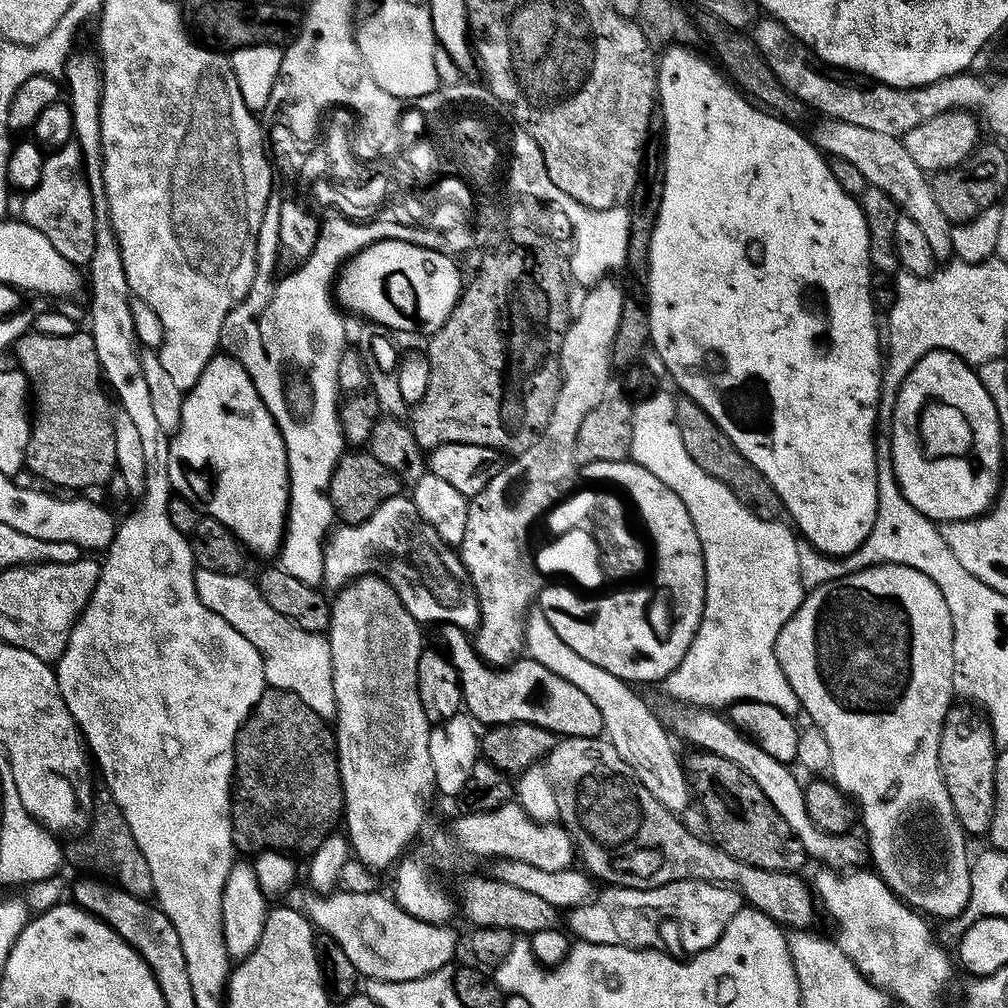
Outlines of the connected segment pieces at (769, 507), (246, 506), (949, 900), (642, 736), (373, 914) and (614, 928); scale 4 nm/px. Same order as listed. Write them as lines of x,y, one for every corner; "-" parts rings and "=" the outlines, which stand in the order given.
681,395
676,402
676,421
680,427
680,437
686,446
686,450
706,474
718,478
742,502
742,506
749,508
755,516
763,520
780,520
782,516
782,505
774,486
766,482
766,478
756,469
749,460
730,442
728,435
688,396
=
217,354
213,356
212,361
206,366
206,370
202,370
202,378
198,378
196,385
183,397
181,402
181,426
175,429
170,440
170,482
175,495
186,498
192,504
203,509
207,515
225,524
239,538
240,543
249,553
257,552
260,556
272,557
279,553
280,545
284,542
284,526
288,522
288,458
286,446
270,410
262,402
250,374
246,374
246,370
242,367
240,361
235,360
230,355
=
876,564
873,568
863,568
854,574
846,574
846,578
838,578
834,582
826,582
822,586
811,589
805,595
798,610
782,626
776,635
776,657
794,690
800,699
800,708
809,716
811,723
823,734
830,744
830,779
845,796
858,805
858,820
864,823
864,832
868,835
866,852
872,856
871,867
905,904
921,914
929,917
944,916
951,918
959,915
970,898
970,853
964,845
966,833
960,827
954,814
954,806
950,806
950,798
946,794
944,779
940,773
938,762
938,746
940,731
948,709
954,700
952,690
952,671
954,670
954,654
952,653
952,623
950,612
946,610
946,600
942,592
926,574
901,564
=
539,610
529,611
524,617
524,646
527,655
531,659
542,662
546,670
554,670
558,678
566,678
566,682
574,682
594,706
598,706
598,714
602,714
604,723
603,735
618,750
622,762
634,770
638,782
650,790
650,794
658,800
666,811
673,814
680,814
688,804
690,797
690,776
682,763
682,756
676,753
672,745
674,736
669,729
665,728
655,711
648,709
648,704
640,696
635,696
631,683
619,680
610,670
602,670
602,666
594,666
594,662
586,662
582,654
570,650
554,626
546,622
546,614
=
335,890
328,895
313,895
312,898
308,899
306,902
306,906
304,905
305,913
307,914
310,921
312,921
313,925
321,932
327,936
334,938
336,942
340,946
342,946
342,950
345,951
346,956
350,960
350,962
354,963
357,973
368,980
380,980
386,982
392,981
412,981
414,979
419,979
428,974
432,974
438,970
443,970
447,967
448,962
455,956
456,954
456,936
450,930
451,927
447,925
439,925
434,923
428,923
426,921
422,921
422,919
418,919
408,912
402,909
399,906
393,897
386,897
379,893
378,890
373,890
368,893
350,893
344,892
341,890
=
679,880
646,890
604,886
588,903
567,913
567,931
586,944
655,949
656,927
663,920
673,920
681,950
688,952
684,954
695,954
714,947
718,938
722,938
730,918
734,918
745,904
744,897
735,888
705,880

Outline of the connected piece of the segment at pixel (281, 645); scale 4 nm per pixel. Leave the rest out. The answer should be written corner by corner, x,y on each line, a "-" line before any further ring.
205,568
196,569
196,589
198,594
210,602
214,614
222,614
238,634
255,646
264,663
264,682
269,688
290,690
314,710
325,722
336,715
334,682
332,681
332,655
327,639
321,633
302,630
290,622
266,598
262,598
255,579
247,580
247,575
218,574

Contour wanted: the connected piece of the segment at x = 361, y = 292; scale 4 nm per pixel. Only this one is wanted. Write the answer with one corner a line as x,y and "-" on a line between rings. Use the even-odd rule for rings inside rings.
382,240
365,246
360,252
351,257
340,268
338,279
334,284
334,296
341,309
349,308
357,312
360,318
376,326
396,332
437,332
450,318
454,306
460,300
462,280
456,269
457,261
447,252
439,252
433,248
423,248
405,240

